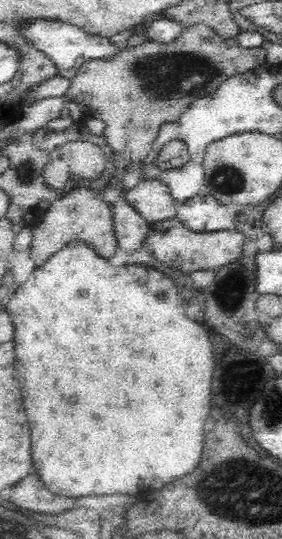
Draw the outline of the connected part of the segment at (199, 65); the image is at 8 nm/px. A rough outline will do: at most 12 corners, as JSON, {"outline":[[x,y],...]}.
{"outline":[[197,23],[86,61],[66,94],[106,124],[121,189],[164,123],[265,63]]}

